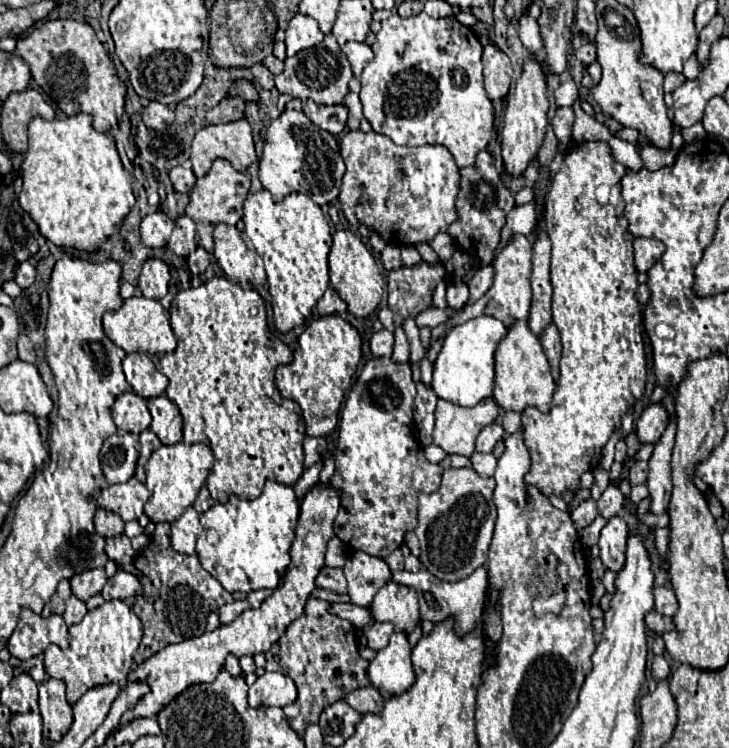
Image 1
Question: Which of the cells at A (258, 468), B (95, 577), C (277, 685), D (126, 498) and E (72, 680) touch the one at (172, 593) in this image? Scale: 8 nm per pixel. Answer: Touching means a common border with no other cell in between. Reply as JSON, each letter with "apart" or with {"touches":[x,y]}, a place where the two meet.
{"A":"apart","B":"apart","C":"apart","D":"apart","E":{"touches":[142,631]}}

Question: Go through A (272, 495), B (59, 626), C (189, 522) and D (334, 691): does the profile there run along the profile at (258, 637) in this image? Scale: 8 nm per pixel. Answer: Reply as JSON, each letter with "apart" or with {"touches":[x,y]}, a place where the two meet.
{"A":{"touches":[290,546]},"B":"apart","C":"apart","D":{"touches":[293,621]}}

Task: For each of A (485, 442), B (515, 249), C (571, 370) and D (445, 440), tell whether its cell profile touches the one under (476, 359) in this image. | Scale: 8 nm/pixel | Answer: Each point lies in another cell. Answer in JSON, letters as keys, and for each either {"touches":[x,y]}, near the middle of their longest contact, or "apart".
{"A":"apart","B":{"touches":[479,317]},"C":"apart","D":{"touches":[463,405]}}

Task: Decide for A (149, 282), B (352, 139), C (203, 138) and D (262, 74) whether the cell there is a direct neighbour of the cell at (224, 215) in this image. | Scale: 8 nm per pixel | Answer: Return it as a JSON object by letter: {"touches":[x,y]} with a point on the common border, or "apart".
{"A":"apart","B":"apart","C":{"touches":[224,159]},"D":"apart"}

